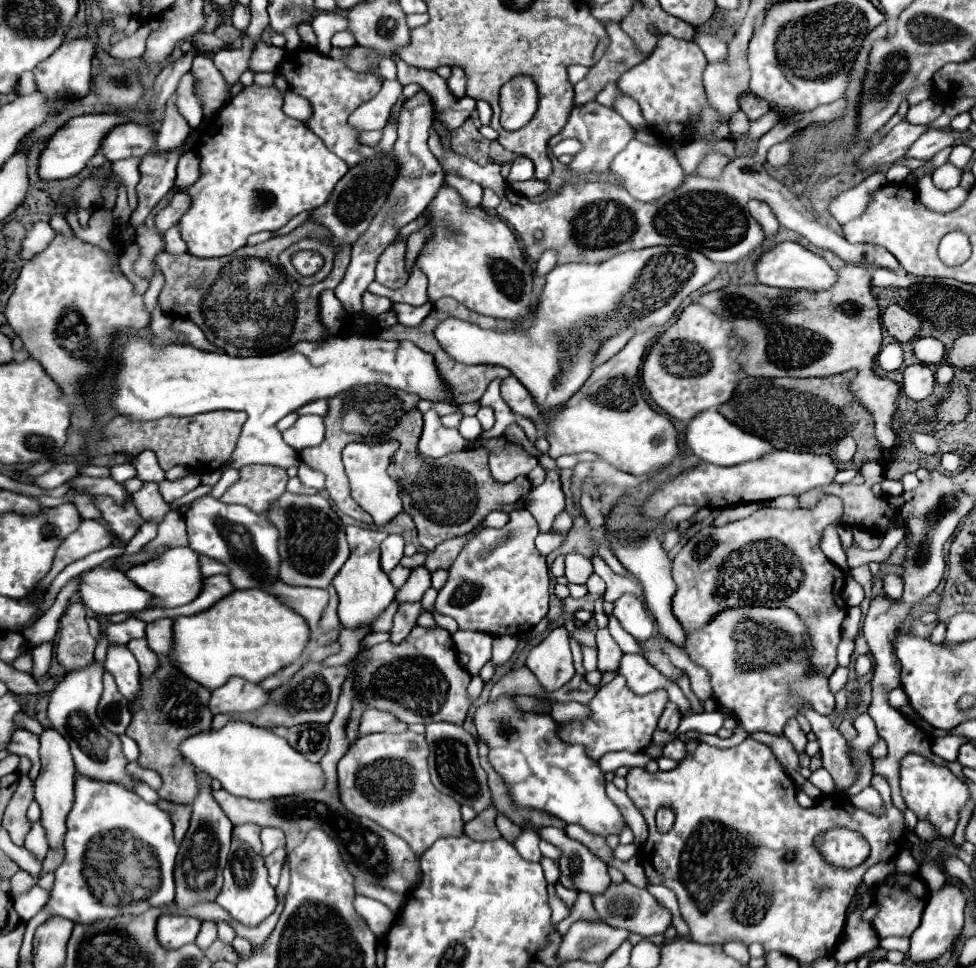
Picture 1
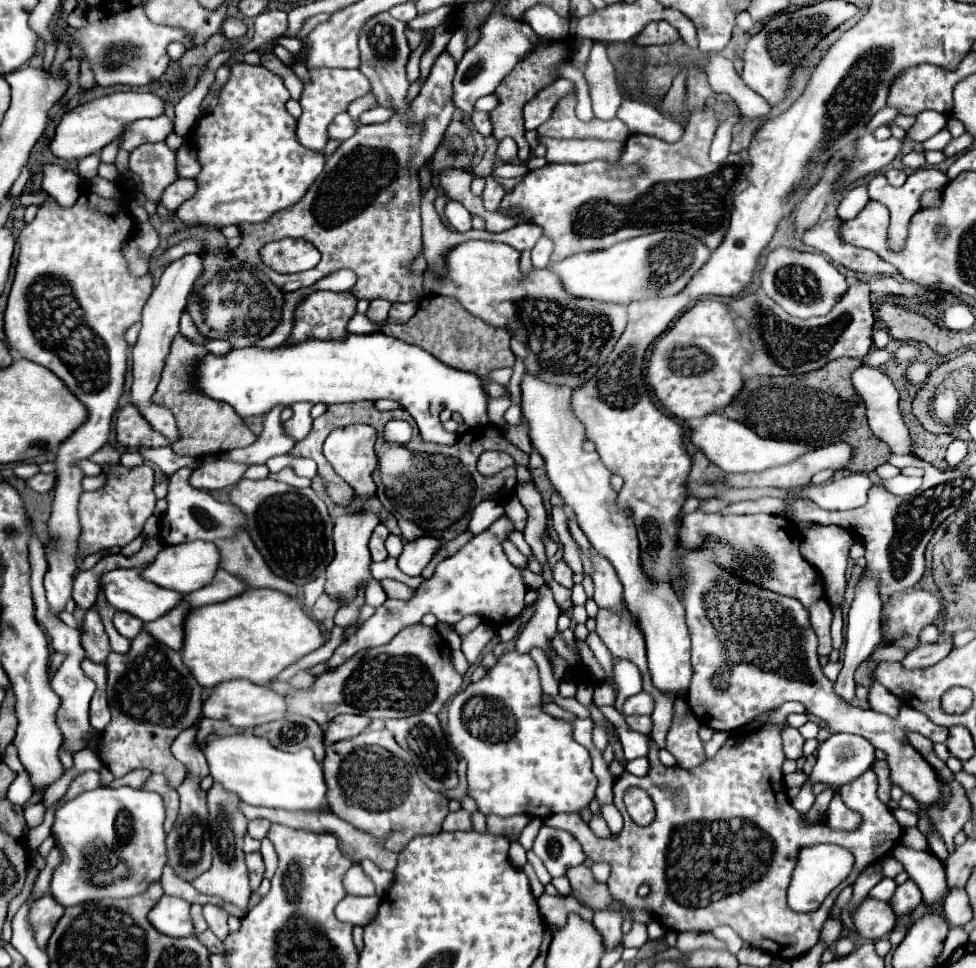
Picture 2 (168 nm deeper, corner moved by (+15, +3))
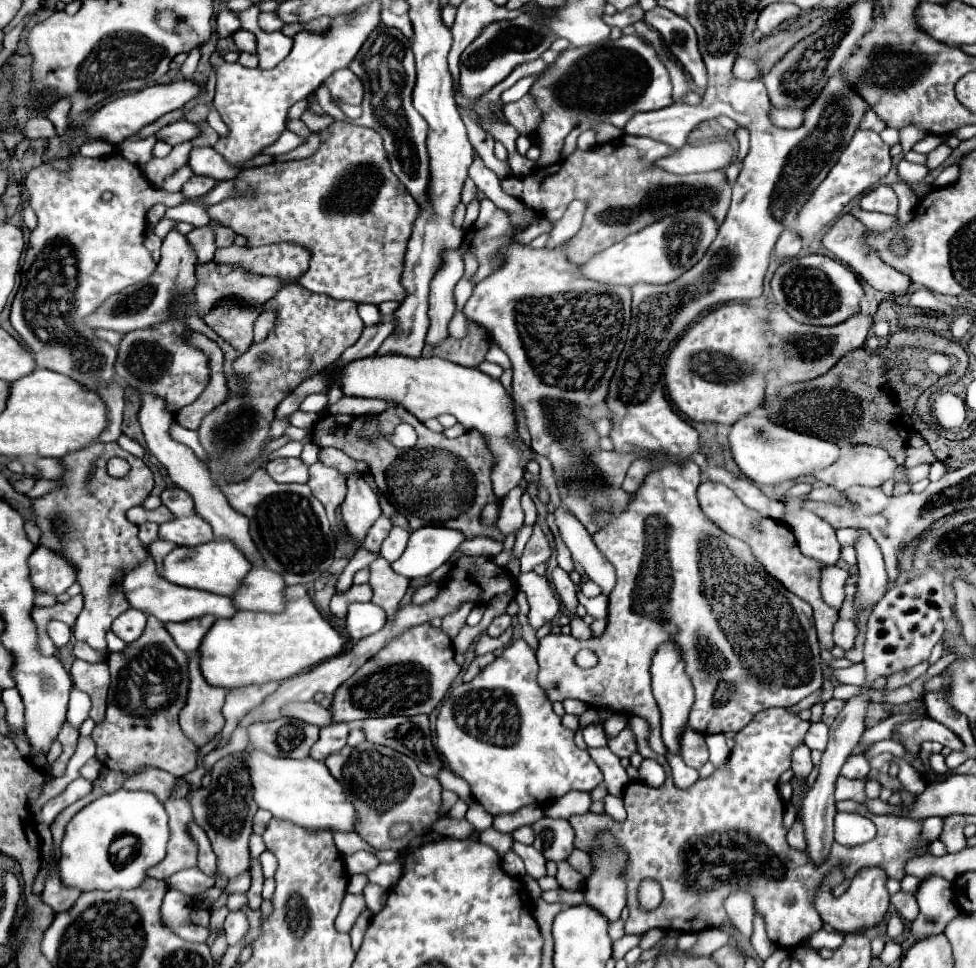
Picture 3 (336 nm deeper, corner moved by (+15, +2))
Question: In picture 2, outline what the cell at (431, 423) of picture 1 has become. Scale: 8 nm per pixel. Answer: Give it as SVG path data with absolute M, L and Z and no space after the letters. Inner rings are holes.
M347 334L343 340L305 340L297 344L277 346L277 348L243 348L231 350L223 356L207 354L195 362L195 390L201 396L227 402L235 408L241 420L263 416L265 412L273 410L275 406L293 406L297 402L311 402L311 404L337 404L337 402L359 402L359 400L389 399L399 402L417 422L419 434L423 442L442 445L452 445L458 440L454 433L446 432L440 421L443 408L451 408L453 412L463 414L467 426L487 424L487 400L481 386L481 380L475 378L471 372L453 370L433 358L429 352L421 350L419 346L407 344L403 340L381 334Z

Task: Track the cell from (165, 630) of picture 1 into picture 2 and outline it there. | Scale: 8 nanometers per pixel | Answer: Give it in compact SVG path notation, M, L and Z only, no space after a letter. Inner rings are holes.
M177 606L177 608L169 610L165 616L157 618L149 624L143 624L143 628L157 642L179 652L183 646L183 618L185 618L185 614L187 614L187 608Z

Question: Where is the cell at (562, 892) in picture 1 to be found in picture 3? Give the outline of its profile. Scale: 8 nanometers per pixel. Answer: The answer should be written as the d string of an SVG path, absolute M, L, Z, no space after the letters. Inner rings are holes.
M515 841L511 849L523 859L525 871L527 871L531 877L539 879L539 877L547 875L547 871L545 871L545 857L541 857L541 853L539 853L535 847L523 845L523 843L517 843L517 841Z

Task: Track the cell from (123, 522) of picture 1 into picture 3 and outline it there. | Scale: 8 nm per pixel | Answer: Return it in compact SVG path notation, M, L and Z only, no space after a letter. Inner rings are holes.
M93 443L77 453L69 453L61 459L61 467L61 485L33 499L33 521L41 529L39 545L61 553L77 569L77 583L83 589L85 605L73 627L75 639L105 653L105 633L121 613L131 609L121 581L125 573L139 567L149 555L137 537L139 527L125 517L125 511L145 501L153 489L153 475L139 457L123 451L117 443ZM111 457L129 461L131 471L127 477L115 479L107 475L105 465Z

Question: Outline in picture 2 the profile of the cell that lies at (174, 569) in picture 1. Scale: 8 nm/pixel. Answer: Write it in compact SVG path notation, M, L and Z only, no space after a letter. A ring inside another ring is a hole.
M193 542L193 544L179 544L179 546L165 546L157 558L147 564L147 568L141 572L141 576L147 582L153 582L161 588L167 590L175 590L179 594L189 594L193 590L203 588L205 584L209 584L209 580L213 578L213 572L219 568L219 552L215 548L213 542Z

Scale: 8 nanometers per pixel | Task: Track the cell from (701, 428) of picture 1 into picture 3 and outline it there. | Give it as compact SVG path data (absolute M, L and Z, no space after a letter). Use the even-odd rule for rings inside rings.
M751 413L747 417L741 417L731 427L729 443L739 469L759 485L777 485L783 481L793 481L797 477L813 475L815 471L833 465L841 455L841 447L837 443L777 425L765 413Z

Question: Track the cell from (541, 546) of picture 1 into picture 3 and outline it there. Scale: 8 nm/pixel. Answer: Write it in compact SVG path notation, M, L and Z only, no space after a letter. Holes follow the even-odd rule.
M521 573L517 577L519 589L527 595L527 601L531 605L529 611L529 623L533 629L539 629L543 623L551 621L559 611L559 601L549 587L549 581L537 573Z

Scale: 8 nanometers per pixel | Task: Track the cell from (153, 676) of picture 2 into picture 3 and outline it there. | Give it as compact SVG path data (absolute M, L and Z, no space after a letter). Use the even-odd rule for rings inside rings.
M149 615L143 637L121 653L109 653L107 665L111 669L107 717L93 729L99 761L127 773L141 765L161 767L181 777L193 771L197 767L193 765L195 743L183 735L177 719L189 691L187 655L175 645L165 623Z

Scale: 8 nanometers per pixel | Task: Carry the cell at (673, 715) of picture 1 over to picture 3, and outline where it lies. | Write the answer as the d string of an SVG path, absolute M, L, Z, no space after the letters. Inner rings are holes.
M625 727L615 739L609 741L609 749L621 759L629 759L635 753L635 739L633 739L633 733L629 731L629 727Z

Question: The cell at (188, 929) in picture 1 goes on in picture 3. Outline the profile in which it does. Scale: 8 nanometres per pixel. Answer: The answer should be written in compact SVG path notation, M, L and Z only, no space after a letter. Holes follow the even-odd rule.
M169 889L163 899L161 919L181 939L193 941L193 943L205 943L209 939L211 931L207 927L199 927L199 925L191 923L191 919L189 919L191 907L193 907L193 901L185 893L181 893L177 889Z

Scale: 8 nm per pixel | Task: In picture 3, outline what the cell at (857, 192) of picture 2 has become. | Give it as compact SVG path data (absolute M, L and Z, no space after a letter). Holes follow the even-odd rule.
M857 207L851 209L853 215L857 215L863 225L869 229L869 231L877 231L877 233L883 233L883 231L889 231L895 227L897 223L897 215L885 215L885 213L865 213Z

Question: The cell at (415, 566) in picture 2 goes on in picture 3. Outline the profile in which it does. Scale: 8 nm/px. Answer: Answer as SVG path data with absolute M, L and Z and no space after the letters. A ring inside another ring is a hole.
M421 527L411 533L405 553L391 563L393 571L417 579L427 577L449 561L453 551L465 541L465 535L447 527Z

